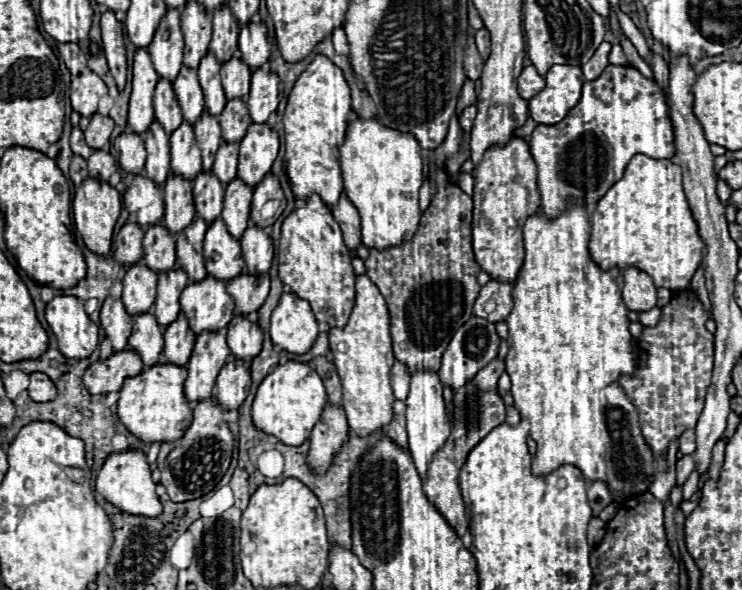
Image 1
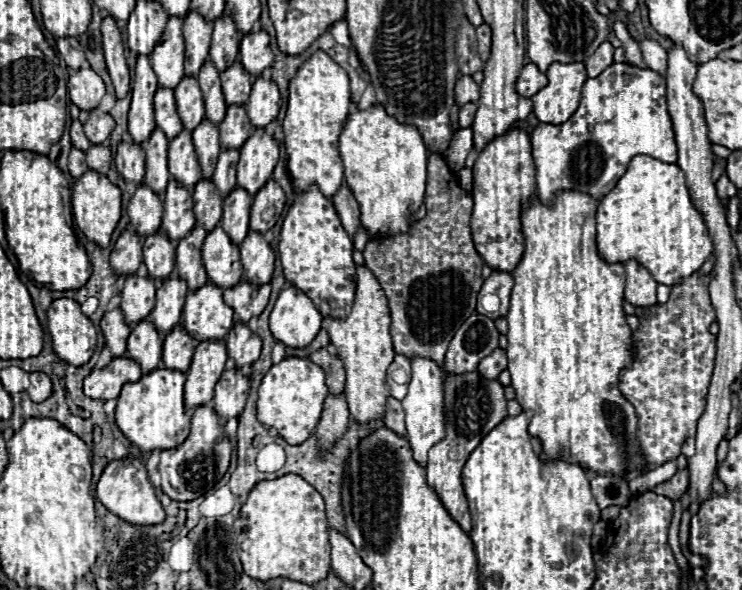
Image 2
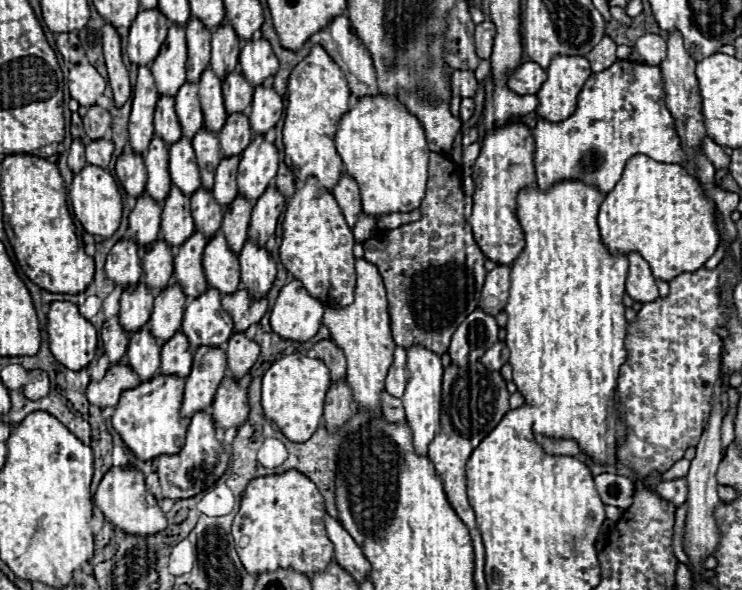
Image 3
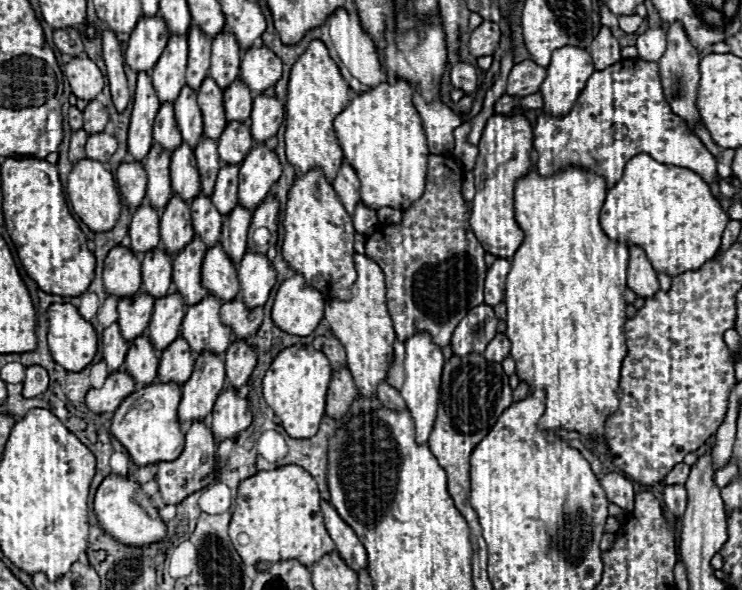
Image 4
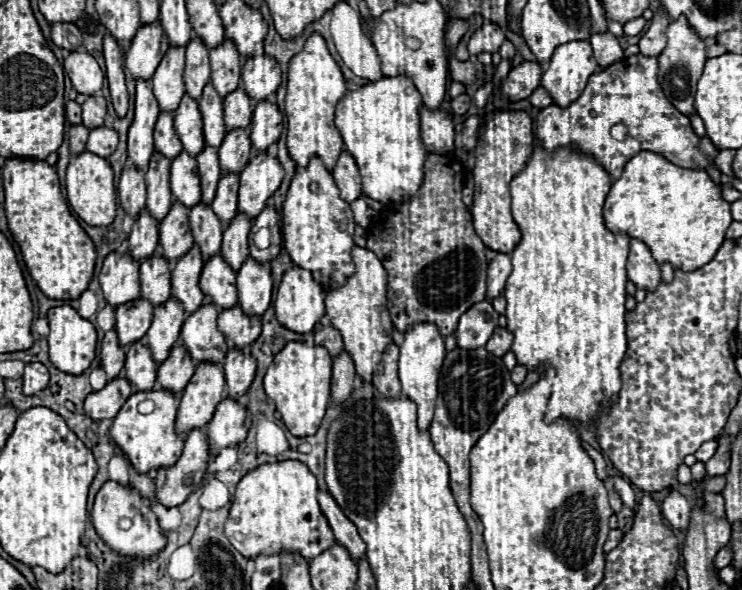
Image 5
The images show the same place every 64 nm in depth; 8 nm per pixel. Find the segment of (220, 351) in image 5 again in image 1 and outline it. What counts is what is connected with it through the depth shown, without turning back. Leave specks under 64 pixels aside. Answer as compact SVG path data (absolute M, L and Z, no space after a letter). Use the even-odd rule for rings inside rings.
M212 276L188 284L182 292L180 304L196 336L202 332L224 330L234 316L234 300L226 294L224 282L218 282Z

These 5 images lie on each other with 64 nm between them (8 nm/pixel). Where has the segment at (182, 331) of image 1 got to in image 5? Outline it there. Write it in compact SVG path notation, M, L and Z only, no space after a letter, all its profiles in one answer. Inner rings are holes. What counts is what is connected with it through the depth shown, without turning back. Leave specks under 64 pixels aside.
M176 346L172 348L170 356L160 364L156 382L158 386L162 386L162 390L180 394L186 388L186 382L190 382L190 378L194 376L194 370L196 370L196 364L188 356L186 348Z

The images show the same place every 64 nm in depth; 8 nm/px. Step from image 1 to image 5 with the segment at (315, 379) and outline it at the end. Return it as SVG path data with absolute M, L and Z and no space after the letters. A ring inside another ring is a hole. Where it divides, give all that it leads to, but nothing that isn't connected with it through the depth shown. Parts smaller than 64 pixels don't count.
M288 342L274 356L274 362L268 366L264 376L264 390L266 396L276 402L280 418L294 436L310 436L318 430L330 402L330 378L332 378L332 356L322 346Z

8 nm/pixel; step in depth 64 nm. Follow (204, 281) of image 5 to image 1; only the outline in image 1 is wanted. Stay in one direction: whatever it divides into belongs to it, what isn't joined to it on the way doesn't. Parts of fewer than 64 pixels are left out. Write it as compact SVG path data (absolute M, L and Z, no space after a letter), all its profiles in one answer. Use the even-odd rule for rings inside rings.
M220 218L208 226L202 254L206 258L208 274L222 282L228 282L244 272L246 264L240 252L240 242L230 236Z

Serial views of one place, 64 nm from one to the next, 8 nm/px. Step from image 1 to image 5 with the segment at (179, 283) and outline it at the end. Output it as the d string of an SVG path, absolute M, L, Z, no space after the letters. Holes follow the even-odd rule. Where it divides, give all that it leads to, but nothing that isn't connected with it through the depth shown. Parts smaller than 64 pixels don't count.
M170 298L164 304L154 308L152 326L144 338L144 344L150 348L156 364L162 364L168 358L170 350L174 348L174 344L180 336L184 318L186 318L184 310L174 298Z

